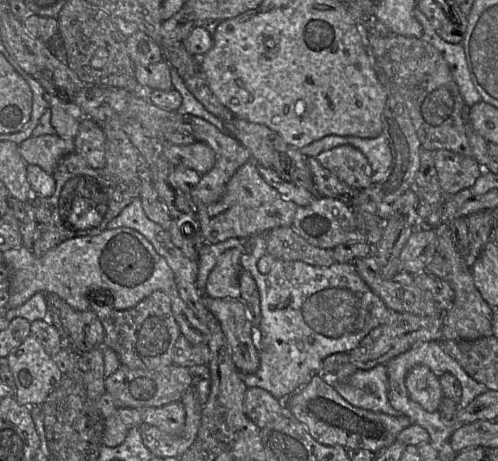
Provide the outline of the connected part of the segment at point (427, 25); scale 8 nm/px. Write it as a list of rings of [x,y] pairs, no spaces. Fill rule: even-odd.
[[[418,6],[413,13],[423,29],[422,39],[436,48],[448,64],[467,108],[482,102],[482,97],[471,79],[463,45],[451,44],[443,40]]]

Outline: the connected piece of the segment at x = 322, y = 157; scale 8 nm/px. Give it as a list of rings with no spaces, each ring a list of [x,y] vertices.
[[[341,145],[315,157],[318,163],[351,188],[362,190],[373,174],[365,155],[351,145]]]

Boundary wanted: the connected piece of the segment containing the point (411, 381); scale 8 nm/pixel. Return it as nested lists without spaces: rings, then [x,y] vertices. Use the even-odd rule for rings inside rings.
[[[416,365],[405,378],[410,398],[428,412],[438,410],[444,395],[440,378],[427,366]]]

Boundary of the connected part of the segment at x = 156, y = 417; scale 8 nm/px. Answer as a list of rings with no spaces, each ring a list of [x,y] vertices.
[[[180,401],[160,407],[139,408],[143,422],[169,434],[180,434],[185,424],[185,408]]]

